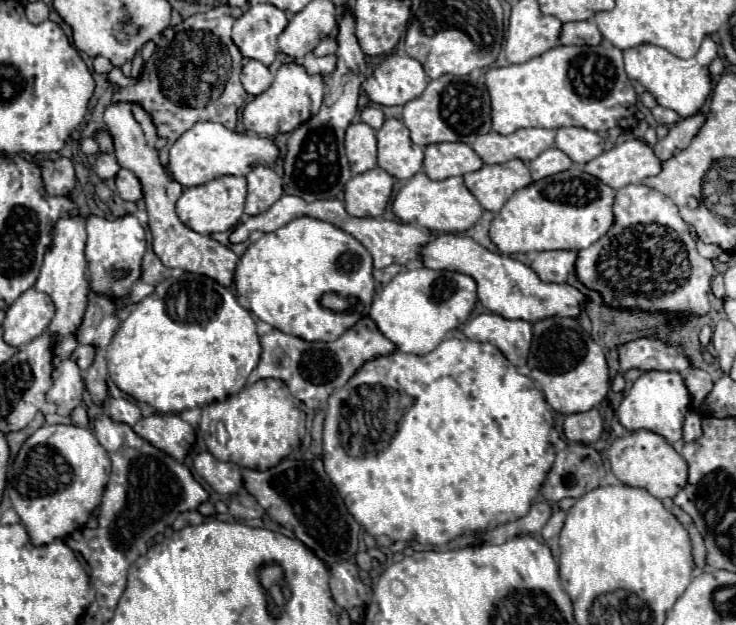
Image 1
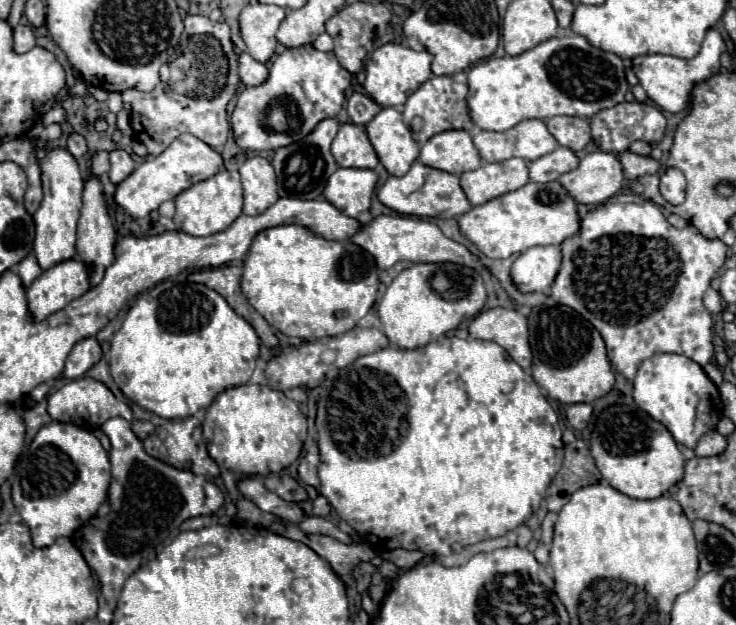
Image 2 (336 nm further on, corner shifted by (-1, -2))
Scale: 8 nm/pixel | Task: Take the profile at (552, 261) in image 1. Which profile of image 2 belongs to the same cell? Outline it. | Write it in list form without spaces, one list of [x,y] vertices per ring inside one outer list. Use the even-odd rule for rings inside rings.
[[[534,246],[524,250],[512,264],[510,276],[522,292],[542,292],[552,286],[562,264],[560,246]]]

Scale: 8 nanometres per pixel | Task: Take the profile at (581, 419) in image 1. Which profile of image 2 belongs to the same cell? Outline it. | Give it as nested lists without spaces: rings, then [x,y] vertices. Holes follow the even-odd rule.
[[[570,404],[566,408],[566,418],[572,424],[572,428],[576,428],[576,430],[582,430],[588,424],[590,416],[592,416],[590,404]]]

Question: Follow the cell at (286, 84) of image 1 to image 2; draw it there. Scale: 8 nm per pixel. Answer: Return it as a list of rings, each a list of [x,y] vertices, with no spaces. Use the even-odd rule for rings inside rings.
[[[314,46],[288,48],[276,56],[266,82],[244,88],[232,112],[234,140],[242,150],[276,150],[306,138],[318,122],[336,118],[342,110],[352,74],[346,72],[334,52],[318,52]]]

